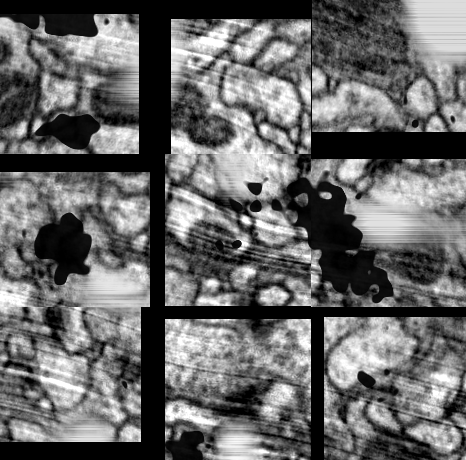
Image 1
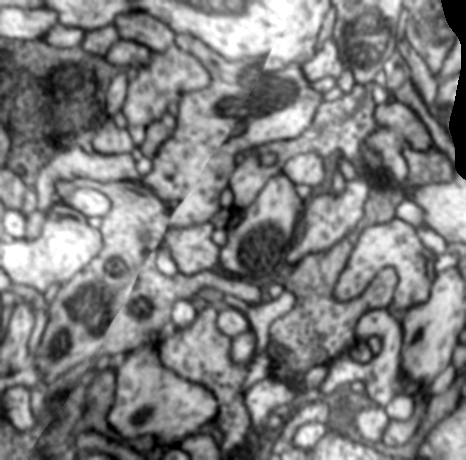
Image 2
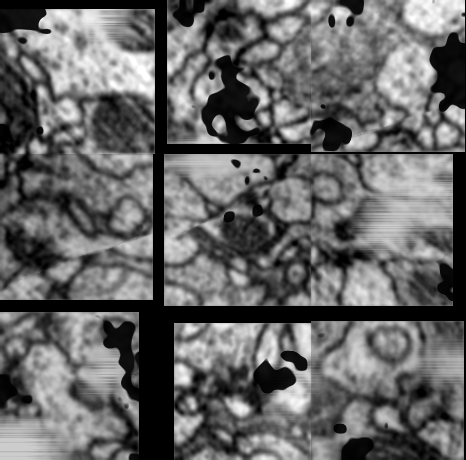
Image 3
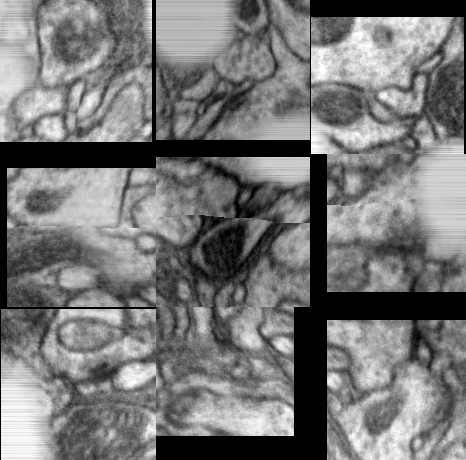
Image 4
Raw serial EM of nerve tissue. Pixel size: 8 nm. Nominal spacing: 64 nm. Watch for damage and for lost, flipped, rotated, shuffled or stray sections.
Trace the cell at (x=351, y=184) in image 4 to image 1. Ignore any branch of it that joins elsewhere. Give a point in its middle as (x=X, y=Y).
(x=127, y=214)

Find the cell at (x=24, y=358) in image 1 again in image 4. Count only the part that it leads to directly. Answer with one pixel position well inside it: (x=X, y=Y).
(x=440, y=363)

